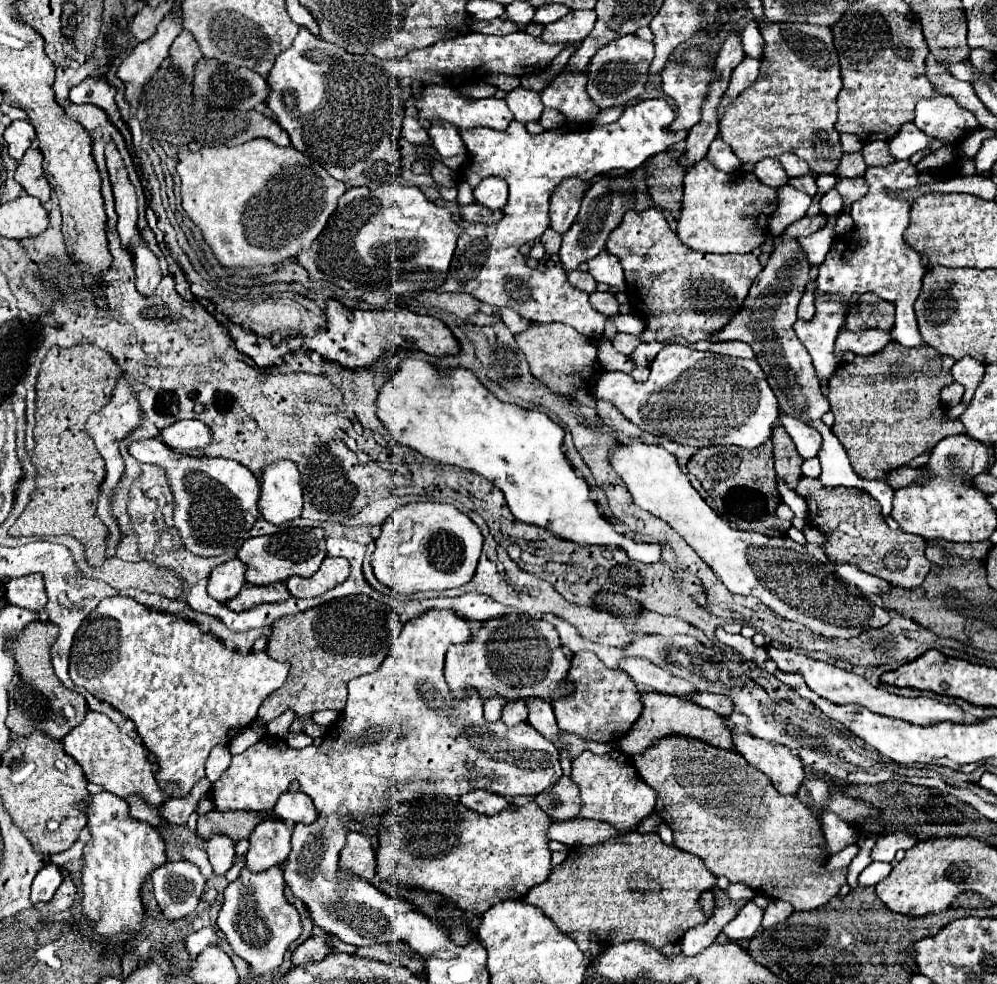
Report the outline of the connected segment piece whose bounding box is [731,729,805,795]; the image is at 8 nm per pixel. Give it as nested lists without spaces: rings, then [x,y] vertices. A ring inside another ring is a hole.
[[[731,729],[731,737],[731,751],[739,753],[741,757],[745,757],[745,761],[749,761],[761,773],[765,773],[779,793],[797,793],[805,777],[805,769],[799,755],[793,755],[791,749],[785,749],[785,745],[769,743],[765,739],[741,733],[737,729]]]

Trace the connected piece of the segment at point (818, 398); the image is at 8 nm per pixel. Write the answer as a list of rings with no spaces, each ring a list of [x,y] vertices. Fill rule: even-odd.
[[[775,237],[769,263],[753,281],[749,295],[743,301],[743,307],[723,329],[715,331],[709,339],[709,341],[735,339],[751,345],[757,363],[761,365],[773,393],[777,395],[779,407],[787,415],[793,415],[801,421],[821,419],[821,415],[829,409],[829,401],[823,397],[819,379],[815,377],[811,357],[793,331],[793,323],[797,321],[797,305],[805,293],[807,283],[811,281],[809,271],[811,265],[799,241]]]

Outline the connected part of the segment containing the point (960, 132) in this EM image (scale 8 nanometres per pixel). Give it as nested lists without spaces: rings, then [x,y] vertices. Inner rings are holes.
[[[935,89],[929,99],[917,101],[915,125],[925,133],[949,143],[957,143],[979,129],[975,115],[939,89]]]

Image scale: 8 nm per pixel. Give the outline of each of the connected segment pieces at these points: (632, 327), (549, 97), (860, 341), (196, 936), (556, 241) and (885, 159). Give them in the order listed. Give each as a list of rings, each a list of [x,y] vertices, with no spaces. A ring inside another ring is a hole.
[[[617,315],[617,331],[639,335],[643,333],[643,329],[645,329],[645,323],[637,321],[633,315]]]
[[[565,65],[541,91],[541,101],[545,107],[553,107],[573,123],[589,123],[599,115],[599,107],[587,95],[587,73],[573,71]]]
[[[839,331],[835,341],[835,357],[841,359],[845,351],[857,353],[857,355],[873,355],[879,353],[887,343],[891,341],[891,335],[887,331]]]
[[[211,927],[199,929],[199,931],[191,933],[189,937],[185,937],[185,941],[183,941],[183,945],[185,945],[185,949],[187,949],[187,953],[189,953],[191,959],[195,959],[207,945],[213,945],[213,943],[221,943],[221,937]]]
[[[549,227],[549,229],[541,235],[541,243],[543,243],[545,251],[547,251],[549,255],[553,255],[553,253],[557,253],[559,247],[561,247],[561,233],[557,233],[555,229]]]
[[[873,141],[873,143],[865,143],[863,149],[863,159],[865,159],[865,165],[889,165],[893,163],[895,159],[889,155],[889,149],[887,149],[887,143],[885,141]]]

